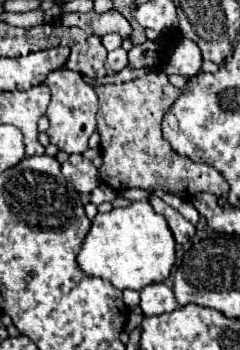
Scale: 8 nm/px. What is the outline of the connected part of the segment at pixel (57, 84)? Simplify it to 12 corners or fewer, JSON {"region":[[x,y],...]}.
{"region":[[52,70],[44,84],[52,144],[88,150],[98,98],[78,72]]}

